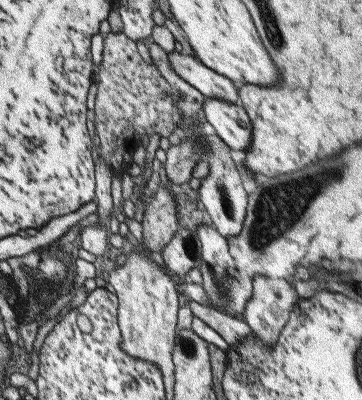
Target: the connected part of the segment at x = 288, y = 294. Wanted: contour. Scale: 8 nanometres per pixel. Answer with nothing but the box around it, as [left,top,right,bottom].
[242,275,300,345]

